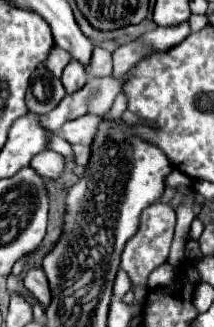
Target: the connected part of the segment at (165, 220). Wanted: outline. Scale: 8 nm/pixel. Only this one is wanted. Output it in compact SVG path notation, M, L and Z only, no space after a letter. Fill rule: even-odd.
M160 203L158 207L144 209L142 219L140 219L140 229L124 247L122 263L120 263L120 269L124 269L130 275L134 287L146 285L150 271L156 269L158 265L166 263L168 251L170 251L170 245L172 245L172 237L174 237L174 225L176 225L176 213L174 213L172 207L166 207L164 203Z

